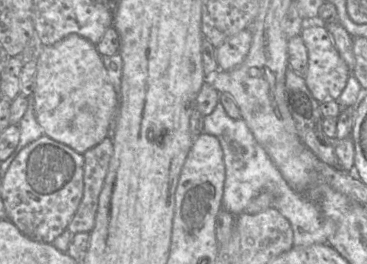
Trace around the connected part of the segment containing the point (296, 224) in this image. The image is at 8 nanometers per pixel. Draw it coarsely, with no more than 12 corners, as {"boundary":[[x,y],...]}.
{"boundary":[[203,117],[225,164],[223,210],[267,191],[294,246],[328,244],[334,221],[290,186],[242,118]]}

